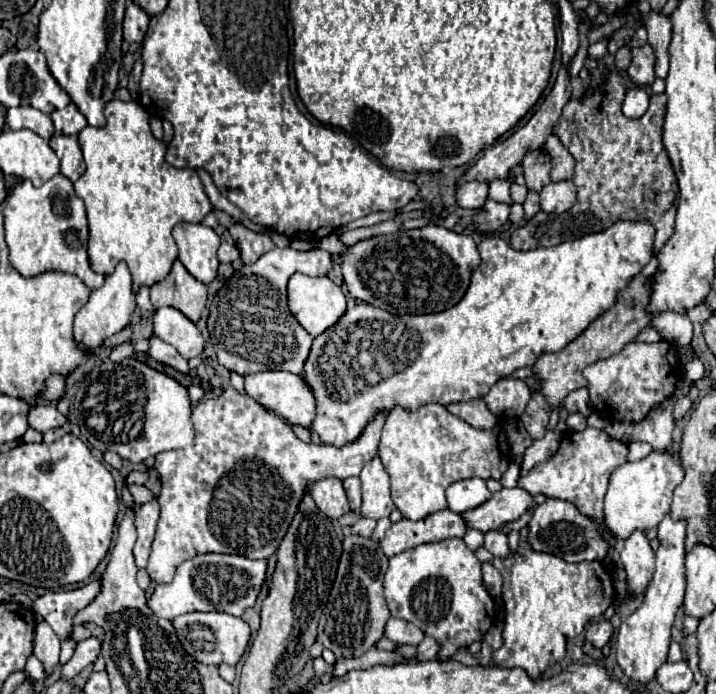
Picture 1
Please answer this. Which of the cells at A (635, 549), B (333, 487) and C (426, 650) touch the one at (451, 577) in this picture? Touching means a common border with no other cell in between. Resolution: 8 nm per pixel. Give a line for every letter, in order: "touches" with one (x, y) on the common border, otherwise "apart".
A: apart
B: apart
C: touches (437, 641)

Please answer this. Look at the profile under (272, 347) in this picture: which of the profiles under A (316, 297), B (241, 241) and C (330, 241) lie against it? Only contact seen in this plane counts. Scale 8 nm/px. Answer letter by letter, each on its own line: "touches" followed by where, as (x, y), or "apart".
A: touches (289, 306)
B: touches (259, 257)
C: touches (325, 250)

